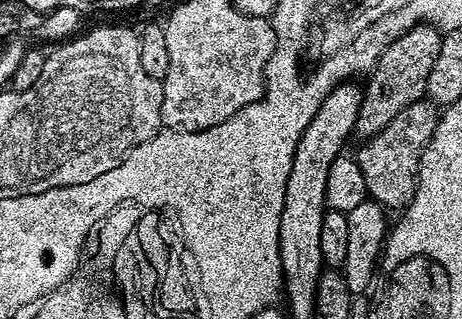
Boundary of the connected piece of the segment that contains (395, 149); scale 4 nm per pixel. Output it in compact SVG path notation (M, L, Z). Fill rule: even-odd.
M419 101L408 105L404 113L396 113L380 133L361 144L363 147L356 152L356 158L360 173L364 173L366 194L373 202L398 213L412 201L418 184L418 166L439 118L439 108L429 101Z

